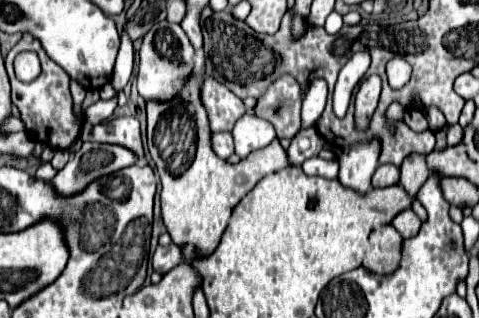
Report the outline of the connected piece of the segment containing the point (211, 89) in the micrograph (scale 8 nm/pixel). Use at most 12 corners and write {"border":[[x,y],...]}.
{"border":[[215,78],[201,84],[211,132],[229,132],[243,102]]}

